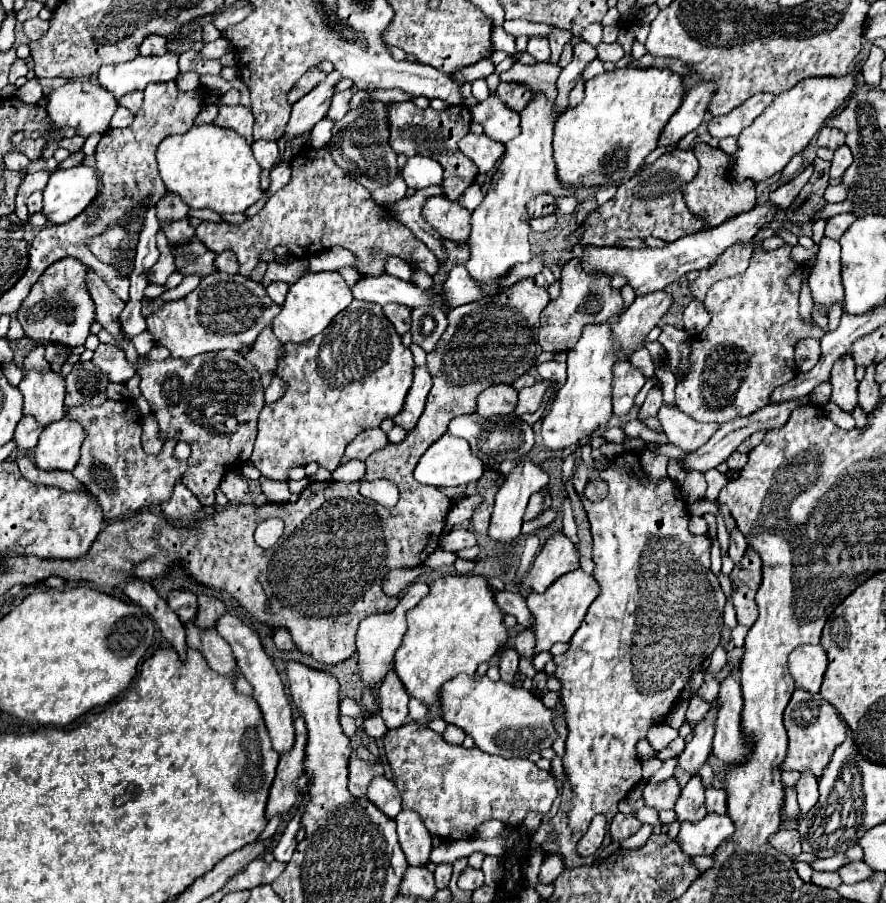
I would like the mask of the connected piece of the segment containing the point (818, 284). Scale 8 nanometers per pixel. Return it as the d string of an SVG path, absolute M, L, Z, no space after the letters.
M822 237L818 263L810 275L810 291L816 305L830 309L834 303L844 303L844 287L840 281L840 245Z

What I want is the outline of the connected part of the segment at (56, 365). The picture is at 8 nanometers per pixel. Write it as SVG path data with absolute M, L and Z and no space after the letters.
M48 343L46 345L46 361L50 363L50 367L52 369L62 369L62 365L66 363L66 359L68 359L69 353L60 353L58 351L58 347L56 347L56 343Z

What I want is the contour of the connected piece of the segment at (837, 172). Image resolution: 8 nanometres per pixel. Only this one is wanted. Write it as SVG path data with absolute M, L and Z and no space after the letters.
M846 145L838 147L834 151L834 159L832 159L832 169L830 169L830 177L836 179L836 177L842 177L844 171L852 165L852 153Z

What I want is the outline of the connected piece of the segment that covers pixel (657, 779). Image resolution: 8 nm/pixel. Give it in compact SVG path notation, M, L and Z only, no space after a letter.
M677 757L663 762L662 767L649 778L649 782L660 783L673 776L673 772L677 766Z

